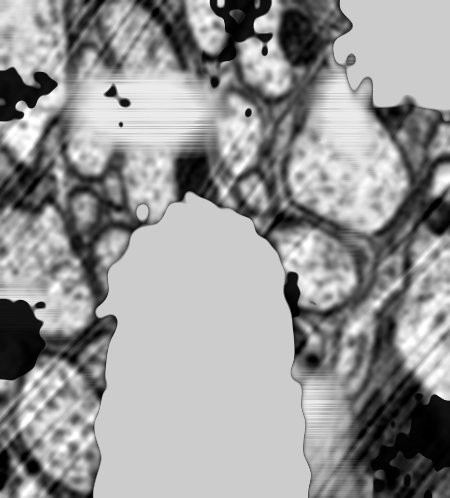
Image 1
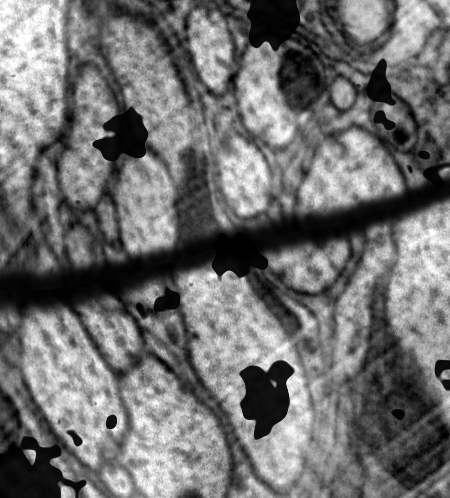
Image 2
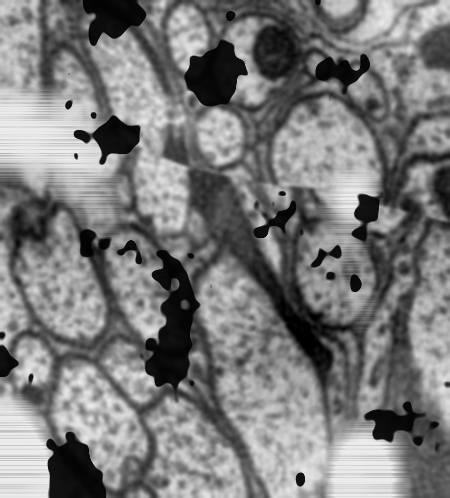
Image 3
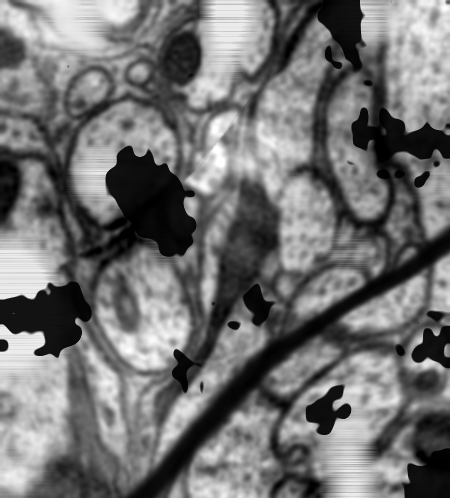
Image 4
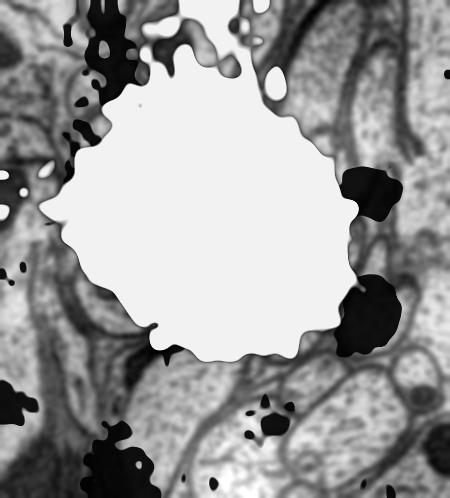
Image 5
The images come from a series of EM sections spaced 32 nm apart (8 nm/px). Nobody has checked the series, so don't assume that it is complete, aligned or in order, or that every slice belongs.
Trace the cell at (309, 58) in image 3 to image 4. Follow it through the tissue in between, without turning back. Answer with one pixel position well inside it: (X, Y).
(138, 74)

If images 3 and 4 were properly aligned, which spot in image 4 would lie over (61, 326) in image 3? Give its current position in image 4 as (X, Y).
(395, 315)

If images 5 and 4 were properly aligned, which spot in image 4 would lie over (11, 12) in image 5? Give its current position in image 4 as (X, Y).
(12, 11)

